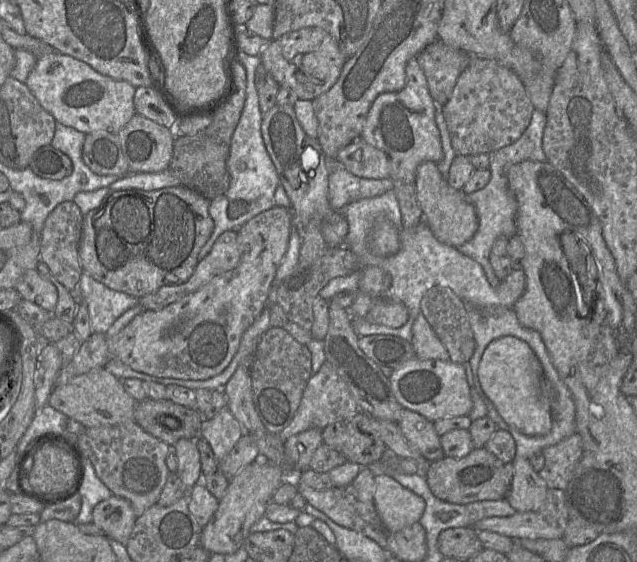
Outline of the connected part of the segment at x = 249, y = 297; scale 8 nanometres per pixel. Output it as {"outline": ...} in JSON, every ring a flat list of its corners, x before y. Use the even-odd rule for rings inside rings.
{"outline":[[275,206,250,219,237,230,240,261,234,269,217,275,193,294,160,310,144,311,111,337,92,333,81,343,70,363,60,370,57,385,64,385,94,368,104,367,113,358,120,359,135,371,156,377,205,380,222,373,237,353,243,333,265,307,272,281,287,251,293,217,292,208]]}

